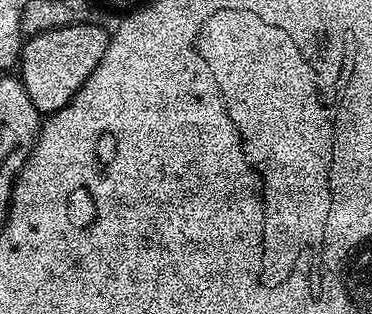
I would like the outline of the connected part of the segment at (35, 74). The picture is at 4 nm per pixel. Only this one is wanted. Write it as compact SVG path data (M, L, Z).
M93 23L47 30L24 41L19 61L19 78L27 90L27 98L31 98L37 112L52 114L63 110L63 106L67 106L81 89L83 82L91 78L91 70L99 66L99 58L103 58L109 45L110 33Z

